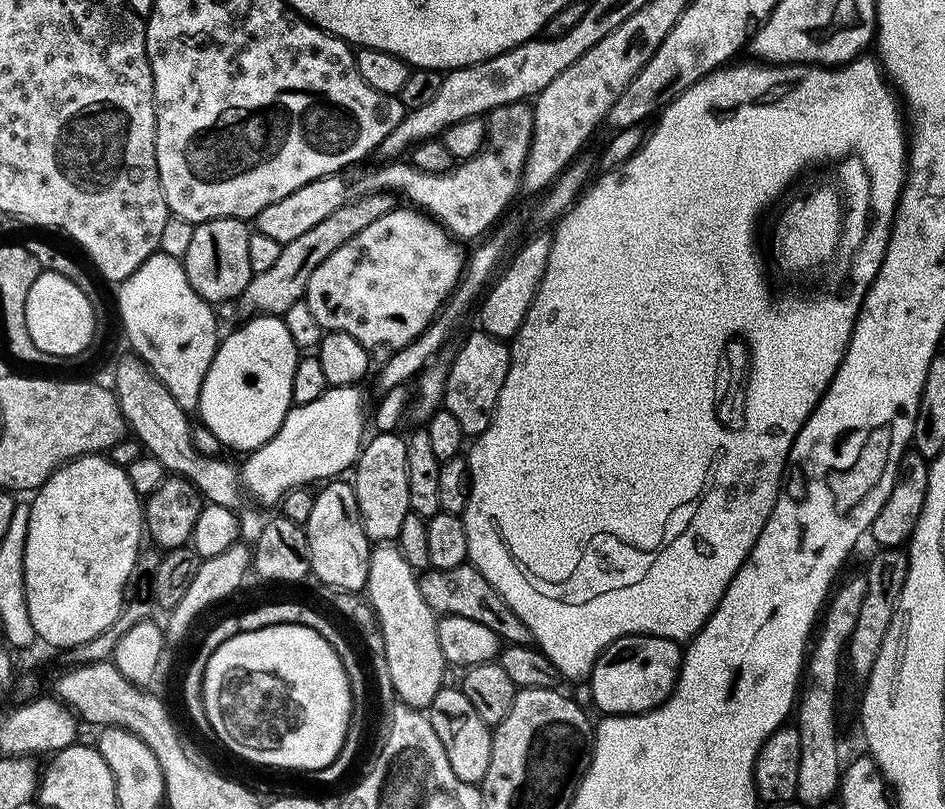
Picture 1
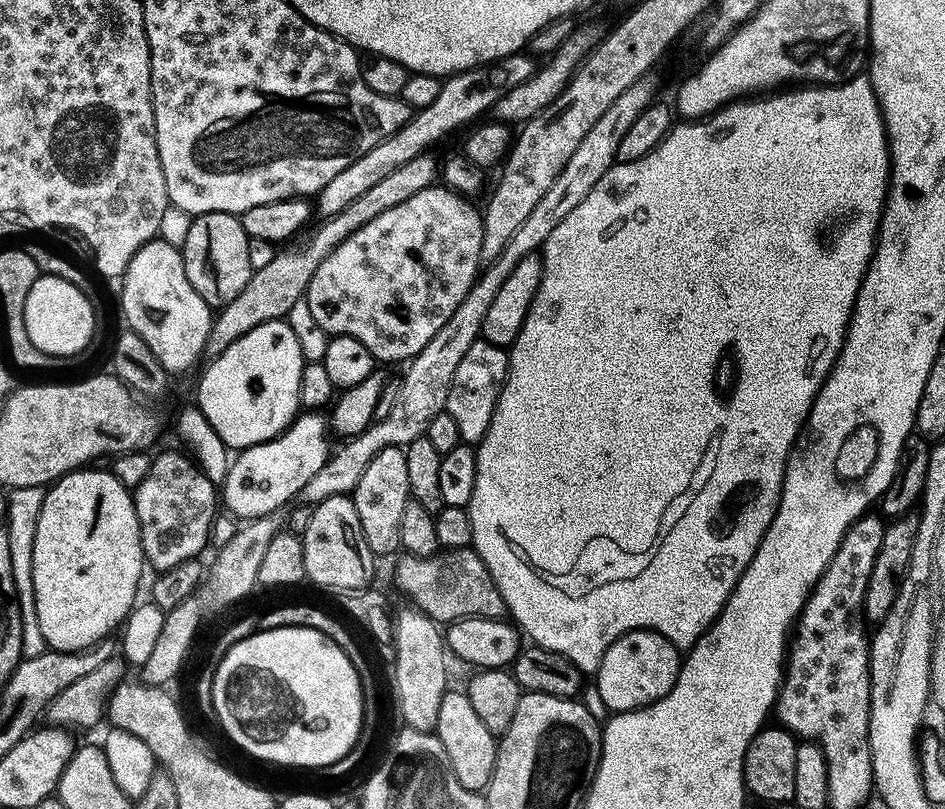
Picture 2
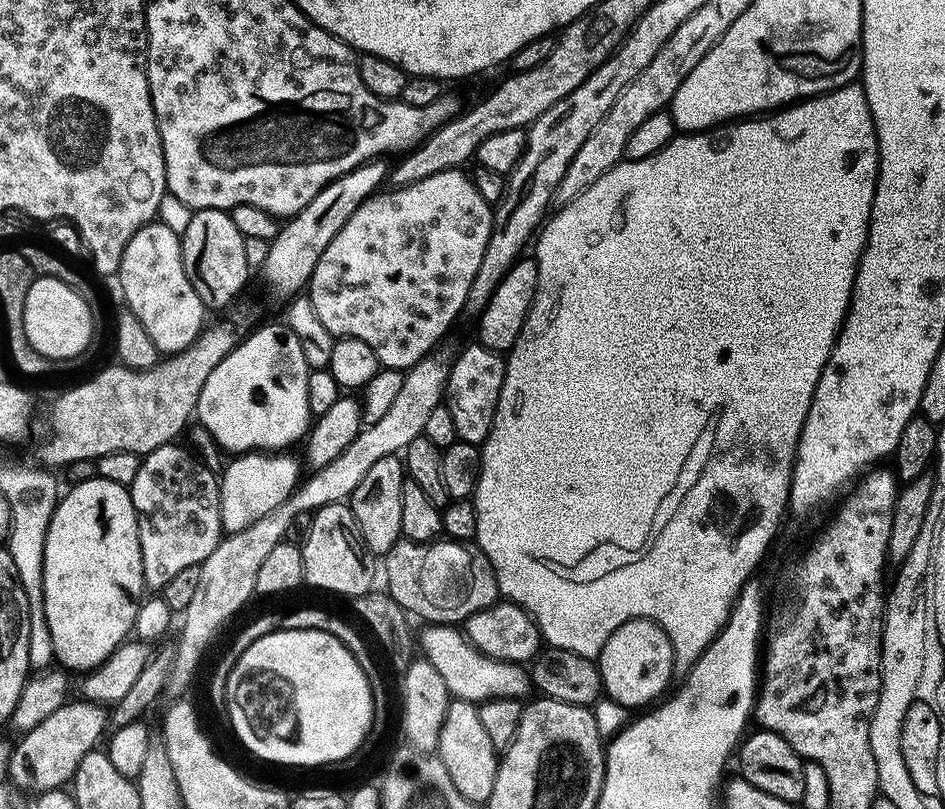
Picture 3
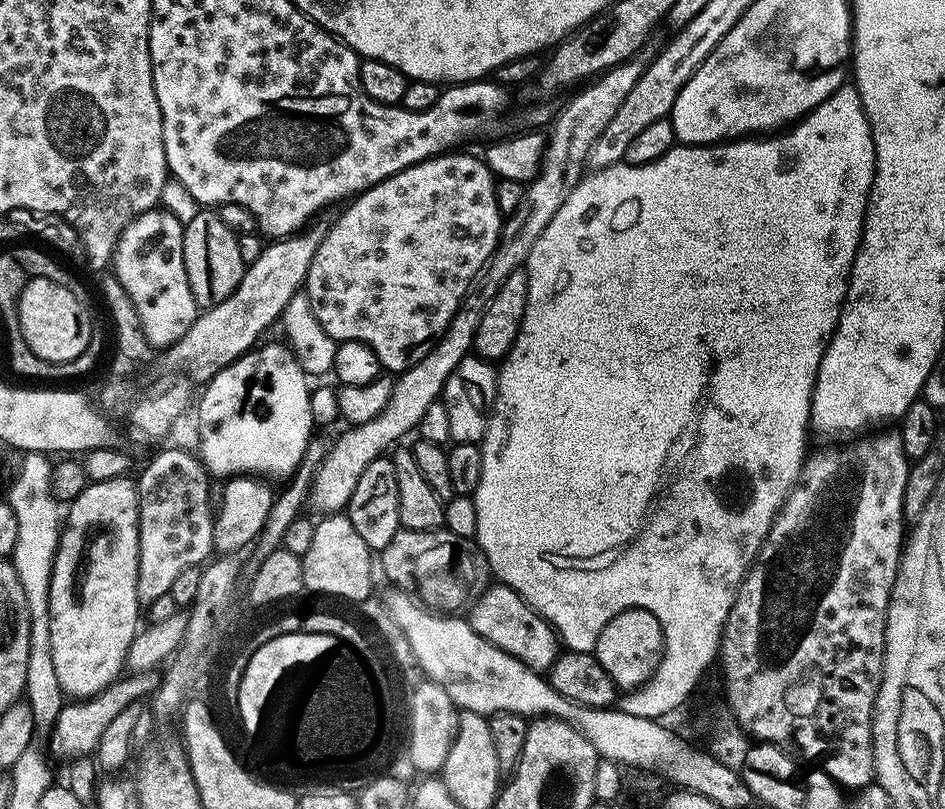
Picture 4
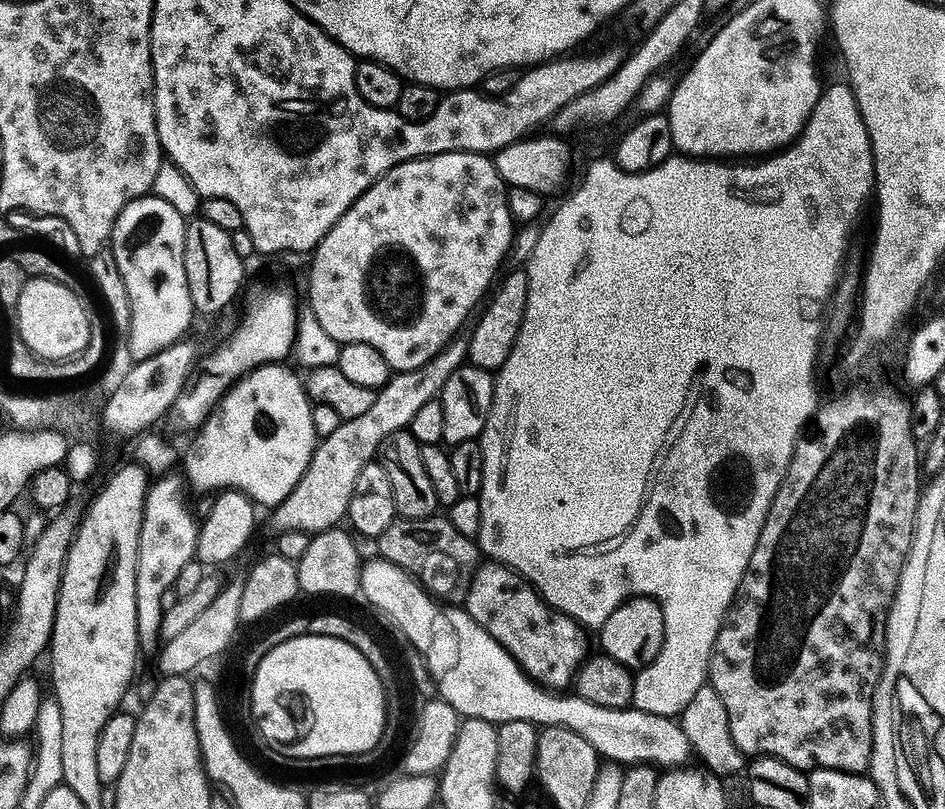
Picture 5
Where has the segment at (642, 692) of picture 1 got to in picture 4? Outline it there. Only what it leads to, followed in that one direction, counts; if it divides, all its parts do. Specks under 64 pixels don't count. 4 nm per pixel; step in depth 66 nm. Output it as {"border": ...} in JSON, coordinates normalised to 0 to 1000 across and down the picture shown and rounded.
{"border":[[[672,752],[662,759],[654,759],[654,764],[637,779],[629,808],[633,818],[637,818],[637,828],[650,838],[653,852],[677,850],[680,845],[683,849],[689,847],[703,812],[703,780],[692,759]]]}

